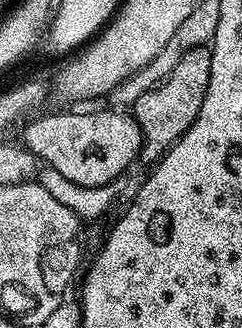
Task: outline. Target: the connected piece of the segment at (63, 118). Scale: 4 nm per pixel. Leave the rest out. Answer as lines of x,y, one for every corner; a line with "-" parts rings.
105,108
102,112
53,112
50,116
41,116
25,128
24,147
28,148
42,165
59,170
71,182
88,188
98,188
114,183
141,154
141,131
137,121
125,110

